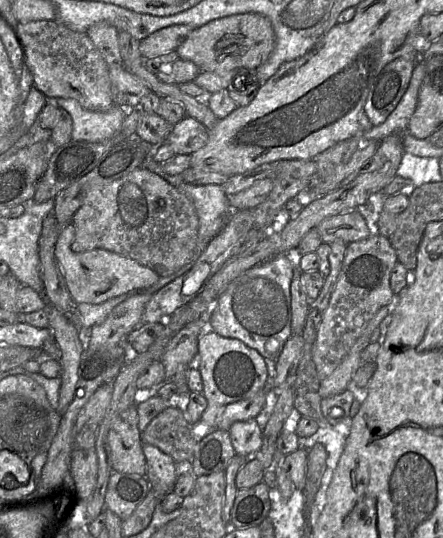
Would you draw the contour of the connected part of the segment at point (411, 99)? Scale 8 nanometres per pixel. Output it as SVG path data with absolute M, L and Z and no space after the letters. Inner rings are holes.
M418 60L408 88L387 119L368 131L362 131L363 140L381 141L392 134L403 134L418 104L420 86L426 76L426 60Z

